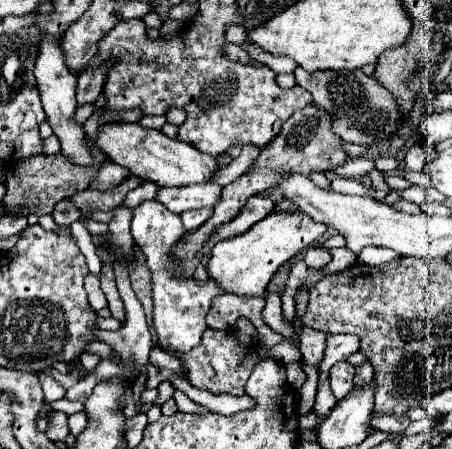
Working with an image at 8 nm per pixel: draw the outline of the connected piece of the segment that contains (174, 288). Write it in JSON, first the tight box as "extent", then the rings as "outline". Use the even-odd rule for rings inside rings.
{"extent":[131,200,223,352],"outline":[[[145,200],[143,204],[139,204],[139,206],[133,210],[133,218],[131,218],[131,234],[133,234],[133,238],[135,238],[135,244],[137,244],[137,246],[141,248],[141,252],[145,254],[145,258],[147,258],[147,266],[149,266],[149,270],[151,270],[151,286],[153,286],[153,327],[156,333],[156,338],[158,334],[158,343],[162,348],[169,348],[176,352],[189,352],[200,343],[203,332],[207,328],[205,317],[207,310],[209,310],[209,306],[211,306],[211,300],[213,300],[215,296],[223,294],[223,290],[221,290],[213,280],[207,280],[203,286],[199,286],[199,284],[197,284],[197,280],[193,280],[193,278],[177,278],[177,276],[175,276],[175,270],[177,270],[177,268],[181,268],[181,262],[179,262],[177,258],[171,258],[171,248],[179,244],[179,240],[181,240],[181,238],[183,238],[183,234],[185,234],[185,228],[183,228],[181,218],[179,218],[177,214],[169,212],[169,210],[167,210],[163,204],[159,204],[157,200]]]}

